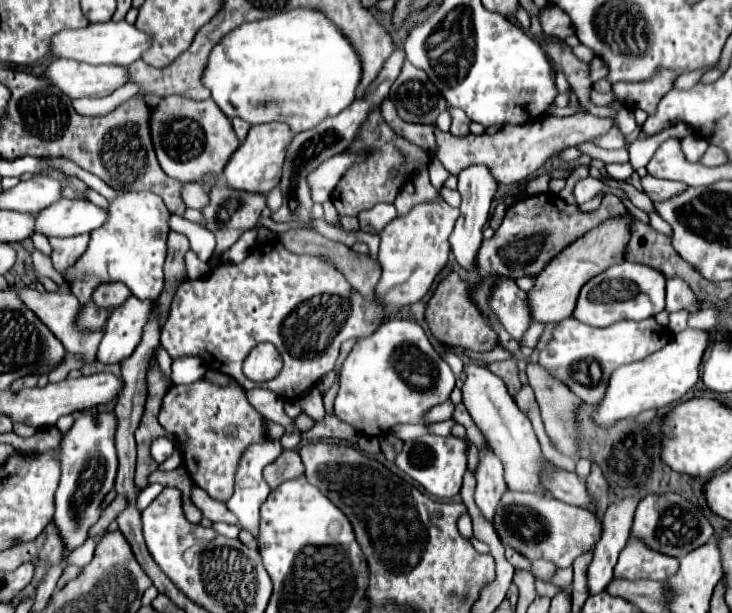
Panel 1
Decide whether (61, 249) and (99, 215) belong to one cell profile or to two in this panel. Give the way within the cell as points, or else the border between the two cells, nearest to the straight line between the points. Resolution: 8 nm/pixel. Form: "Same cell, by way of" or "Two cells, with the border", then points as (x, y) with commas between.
Two cells, with the border (48, 237), (63, 238), (79, 236), (85, 233), (89, 233)

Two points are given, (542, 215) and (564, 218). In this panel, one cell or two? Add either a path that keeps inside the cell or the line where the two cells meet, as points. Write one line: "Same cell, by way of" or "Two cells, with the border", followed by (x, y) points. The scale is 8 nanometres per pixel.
Same cell, by way of (553, 225)

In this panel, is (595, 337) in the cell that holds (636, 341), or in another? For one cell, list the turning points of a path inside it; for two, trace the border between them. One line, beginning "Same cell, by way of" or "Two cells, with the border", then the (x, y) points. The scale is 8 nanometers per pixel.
Same cell, by way of (616, 343)

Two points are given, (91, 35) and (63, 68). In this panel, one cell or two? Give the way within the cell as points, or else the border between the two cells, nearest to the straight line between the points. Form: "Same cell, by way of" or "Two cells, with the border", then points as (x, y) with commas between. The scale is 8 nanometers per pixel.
Two cells, with the border (52, 58), (69, 58), (73, 61), (85, 62), (93, 65), (113, 64), (129, 67)

